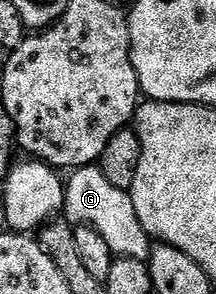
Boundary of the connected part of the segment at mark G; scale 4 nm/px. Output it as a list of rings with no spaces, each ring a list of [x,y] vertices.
[[[87,166],[73,169],[65,181],[63,209],[65,219],[75,226],[89,226],[108,242],[108,250],[115,257],[131,256],[137,260],[146,260],[152,247],[150,235],[140,226],[140,218],[136,218],[136,206],[132,206],[132,198],[127,189],[112,186],[108,178],[98,166]]]

